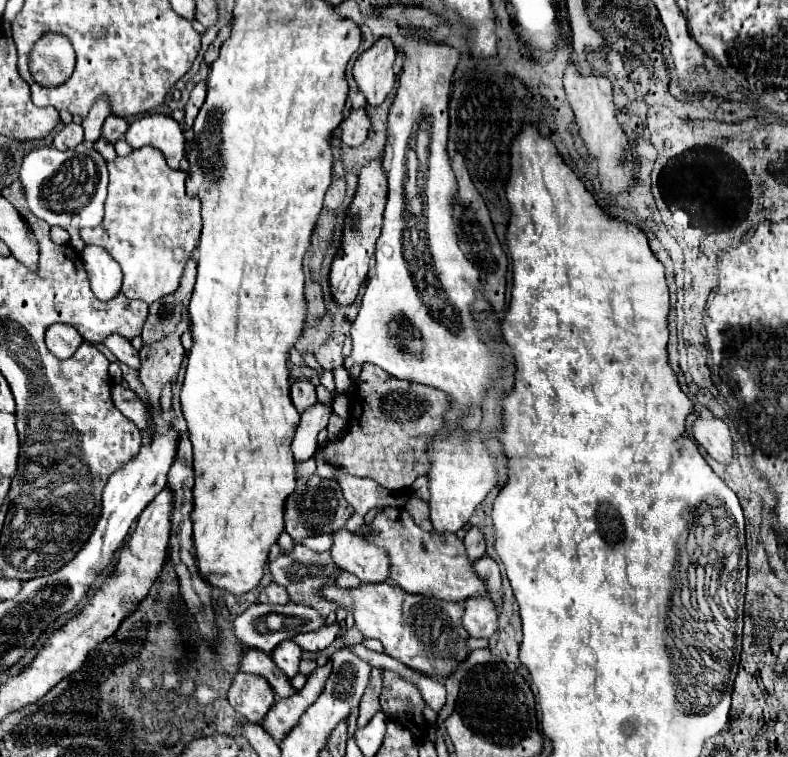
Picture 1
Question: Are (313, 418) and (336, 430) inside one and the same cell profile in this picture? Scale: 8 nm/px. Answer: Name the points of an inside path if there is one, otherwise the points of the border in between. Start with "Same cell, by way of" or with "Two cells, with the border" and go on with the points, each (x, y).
Two cells, with the border (325, 430), (329, 421), (331, 410)

